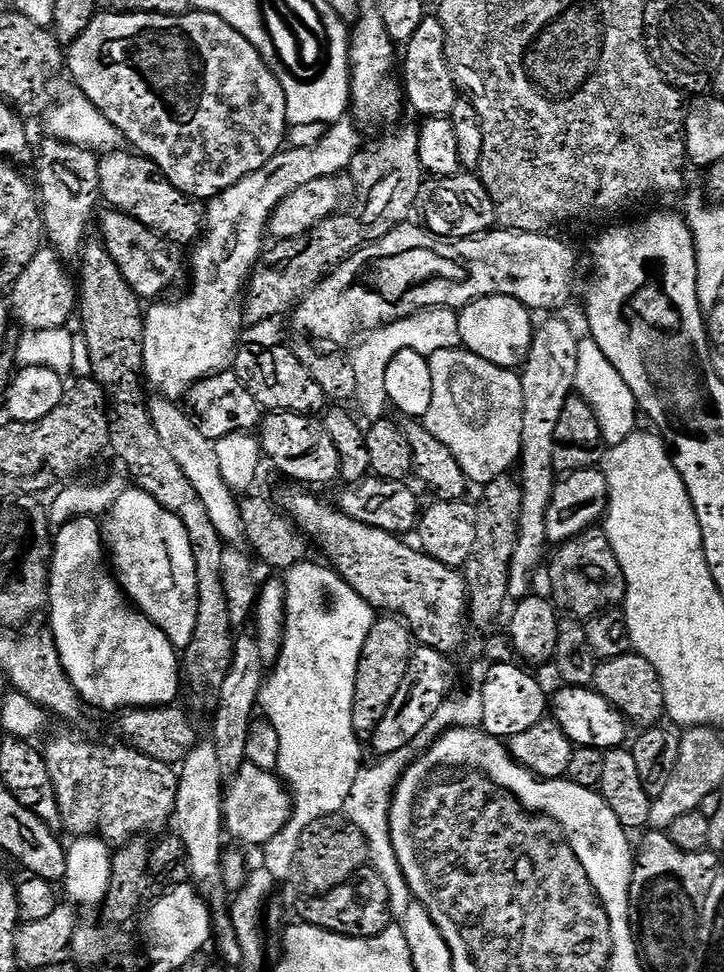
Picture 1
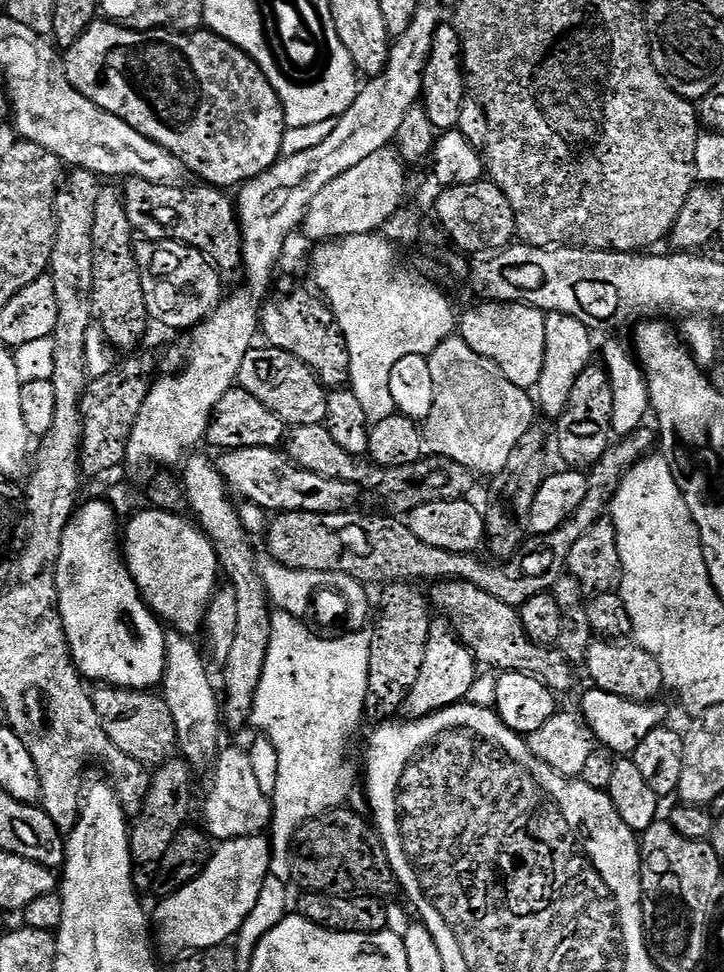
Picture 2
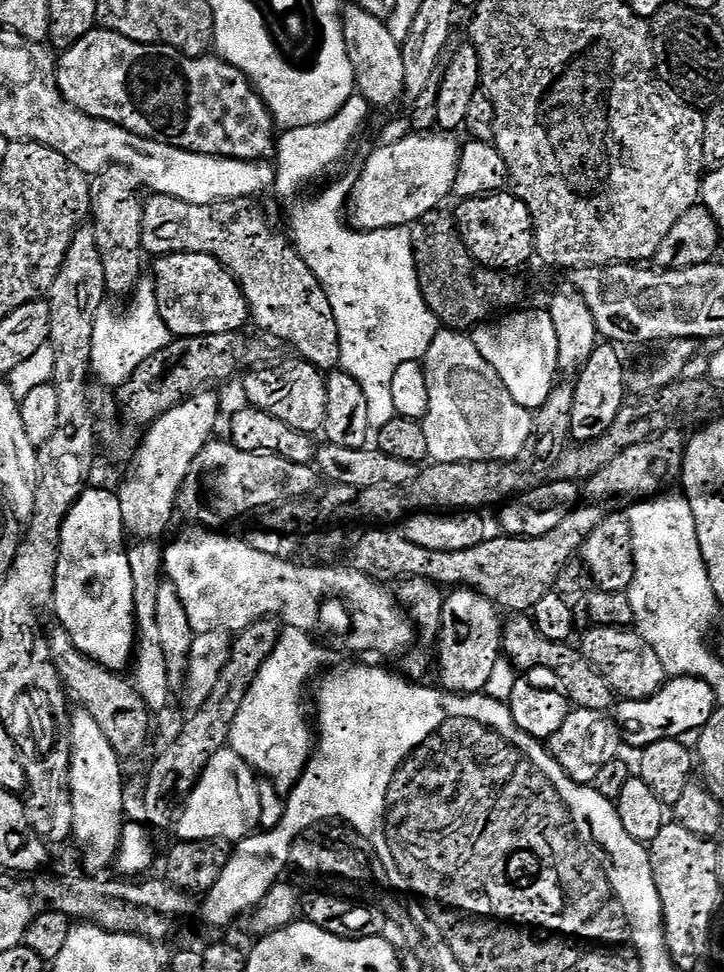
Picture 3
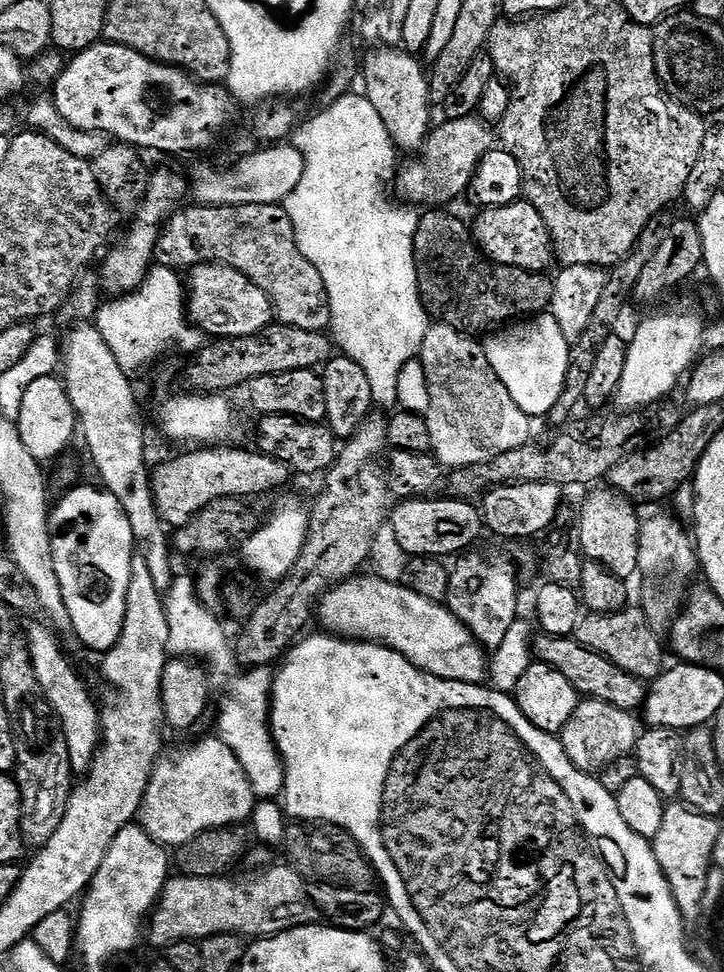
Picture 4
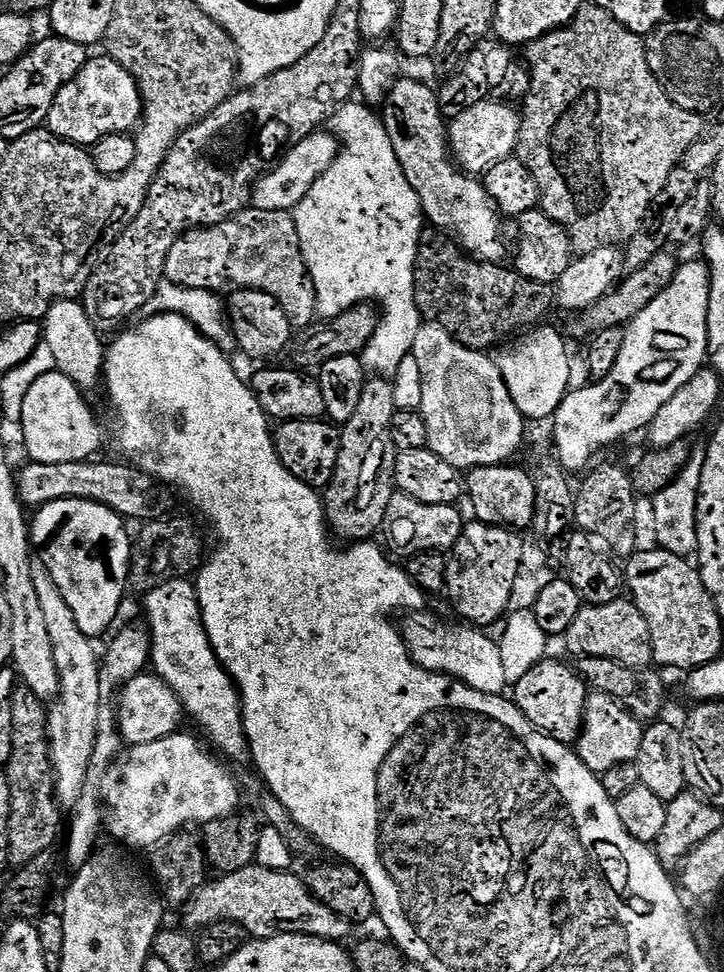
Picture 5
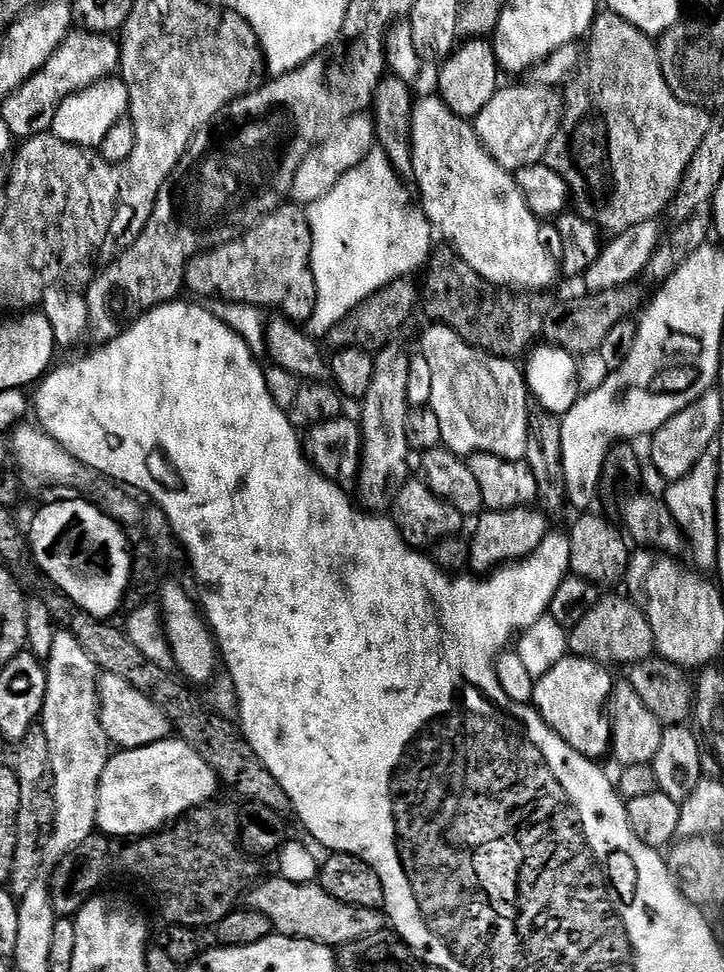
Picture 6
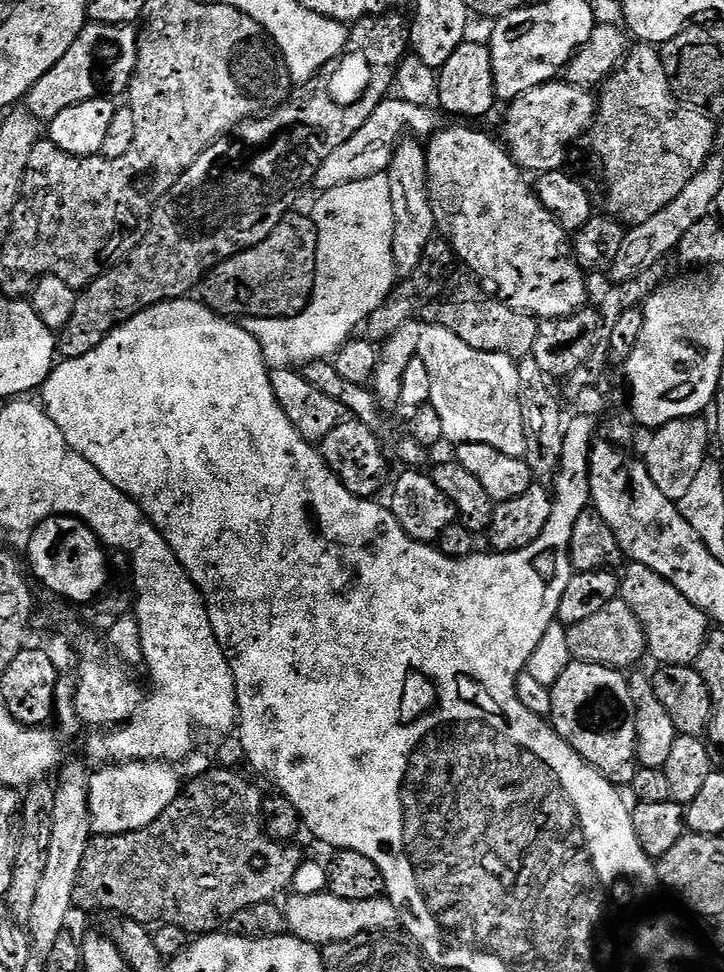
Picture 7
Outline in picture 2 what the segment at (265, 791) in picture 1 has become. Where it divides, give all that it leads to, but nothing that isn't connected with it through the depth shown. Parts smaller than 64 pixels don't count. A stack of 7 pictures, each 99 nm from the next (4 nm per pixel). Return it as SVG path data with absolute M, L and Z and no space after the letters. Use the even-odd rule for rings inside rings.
M225 747L211 769L212 789L204 800L204 824L213 841L235 840L238 836L259 836L271 825L272 802L258 786L247 751Z

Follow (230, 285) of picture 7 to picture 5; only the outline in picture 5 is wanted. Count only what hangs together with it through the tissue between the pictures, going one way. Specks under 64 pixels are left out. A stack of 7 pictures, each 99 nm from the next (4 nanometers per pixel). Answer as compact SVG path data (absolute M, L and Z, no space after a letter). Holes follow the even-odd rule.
M249 206L226 222L209 224L207 228L191 228L174 242L164 267L165 277L184 287L211 289L216 284L232 283L240 288L256 288L269 292L285 308L297 329L307 329L317 319L316 286L309 275L307 262L300 249L298 226L291 211L275 212Z

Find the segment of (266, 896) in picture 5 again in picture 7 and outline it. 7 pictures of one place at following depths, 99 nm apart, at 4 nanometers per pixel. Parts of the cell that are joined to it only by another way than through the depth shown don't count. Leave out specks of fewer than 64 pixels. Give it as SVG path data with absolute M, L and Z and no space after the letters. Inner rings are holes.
M329 891L318 894L295 893L283 901L282 907L288 923L288 932L299 940L305 940L307 944L317 946L346 942L350 938L358 938L363 932L391 933L402 924L401 909L396 908L394 902L384 896L351 900L338 898Z

